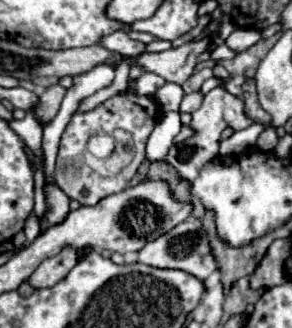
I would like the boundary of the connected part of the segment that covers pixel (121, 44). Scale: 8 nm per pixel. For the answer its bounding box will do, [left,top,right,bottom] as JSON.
[98,30,144,56]

